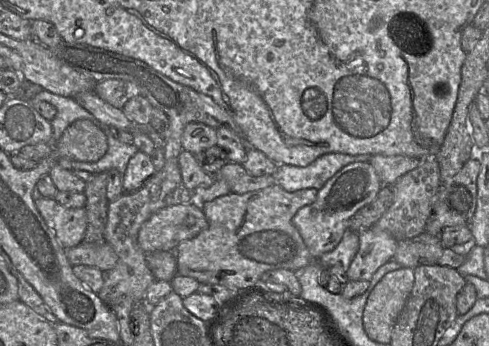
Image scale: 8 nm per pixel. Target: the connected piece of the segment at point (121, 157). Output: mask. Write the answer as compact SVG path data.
M103 126L107 137L107 152L106 154L96 162L81 162L66 159L59 159L58 164L69 170L82 170L91 173L92 175L108 172L111 169L116 169L122 176L126 171L129 160L139 150L136 146L124 144L117 140L111 133L111 130L107 126Z

